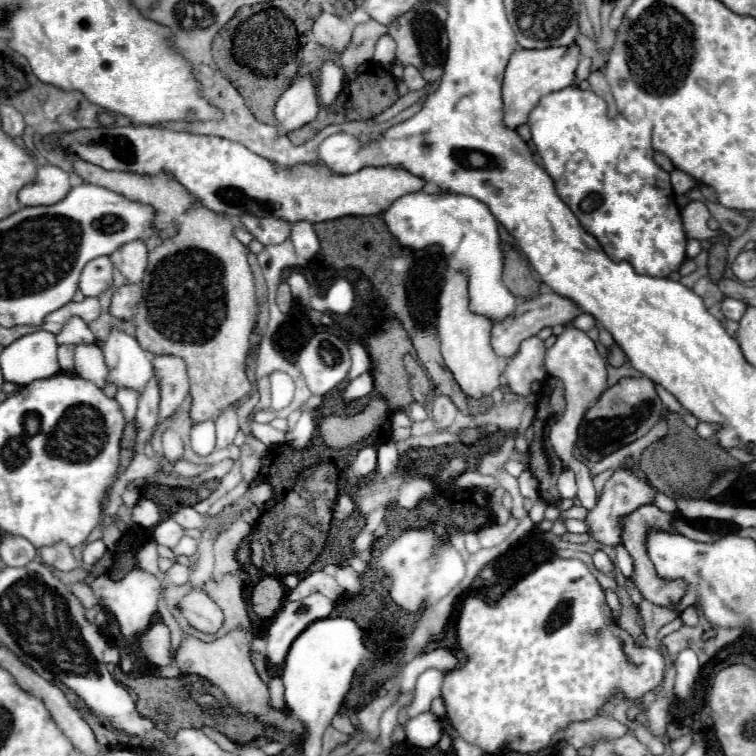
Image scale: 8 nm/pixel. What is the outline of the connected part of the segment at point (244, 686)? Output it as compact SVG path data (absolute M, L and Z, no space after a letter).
M238 626L238 628L230 630L228 634L212 640L212 642L204 642L196 636L184 634L174 660L176 660L180 670L184 670L188 674L204 676L212 684L216 684L220 690L224 690L230 704L236 706L240 712L260 716L266 724L272 724L280 730L294 732L294 734L304 734L304 726L300 722L296 722L288 712L278 712L278 710L270 708L270 704L268 704L268 686L260 680L258 672L254 670L254 664L250 662L250 640L248 640L248 630L246 628Z

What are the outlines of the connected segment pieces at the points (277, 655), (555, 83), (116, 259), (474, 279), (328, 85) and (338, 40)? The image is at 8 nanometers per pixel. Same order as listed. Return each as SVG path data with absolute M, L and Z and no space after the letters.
M312 594L302 602L286 602L274 616L268 634L268 658L274 662L284 662L292 642L316 620L330 616L334 604L322 594Z
M578 46L570 48L546 48L546 50L526 50L518 48L504 74L504 124L508 128L518 128L520 124L528 122L528 114L536 104L540 102L542 96L552 94L556 90L568 88L574 80L574 70L578 66Z
M132 240L120 246L116 252L110 254L112 264L124 274L128 282L140 282L146 270L146 244L142 240Z
M422 188L418 192L410 192L398 200L394 200L386 210L380 212L384 224L388 226L390 234L402 244L412 250L424 250L434 244L442 246L444 256L448 260L448 268L456 272L464 272L468 278L468 306L472 312L480 316L488 316L492 322L500 322L508 316L514 316L516 312L516 302L518 298L506 288L502 274L504 274L504 252L500 250L500 232L498 232L498 222L492 216L490 208L476 200L474 196L464 196L464 194L452 194L452 192L428 192L428 188Z
M324 62L318 74L318 98L324 106L332 104L342 88L342 70L334 62Z
M322 10L312 24L312 34L318 44L330 46L334 52L342 52L352 36L352 28L340 16Z

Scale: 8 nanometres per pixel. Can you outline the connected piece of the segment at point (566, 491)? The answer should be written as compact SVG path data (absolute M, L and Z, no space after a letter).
M564 470L558 480L558 492L562 498L576 498L576 478L572 470Z

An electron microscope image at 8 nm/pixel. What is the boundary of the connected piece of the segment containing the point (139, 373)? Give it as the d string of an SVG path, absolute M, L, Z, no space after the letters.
M112 330L102 344L102 352L108 366L108 384L116 388L128 388L142 394L148 380L154 376L150 354L140 348L136 338Z

